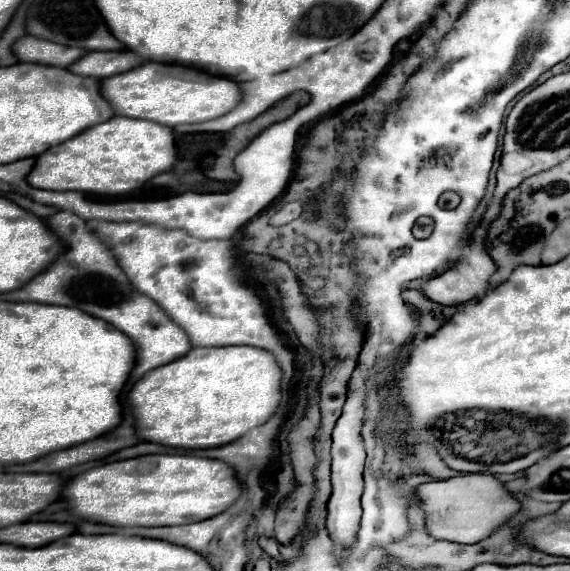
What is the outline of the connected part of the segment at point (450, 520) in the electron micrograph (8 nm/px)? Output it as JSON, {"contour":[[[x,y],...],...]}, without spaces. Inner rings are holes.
{"contour":[[[486,473],[458,475],[442,481],[422,483],[414,489],[414,493],[424,511],[428,535],[452,543],[478,543],[520,509],[520,503],[510,497],[502,483]]]}

